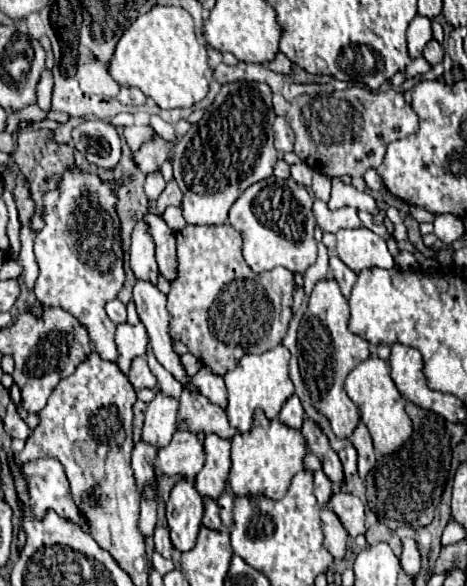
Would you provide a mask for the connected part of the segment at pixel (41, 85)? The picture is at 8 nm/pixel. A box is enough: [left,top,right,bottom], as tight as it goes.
[36,69,52,111]

